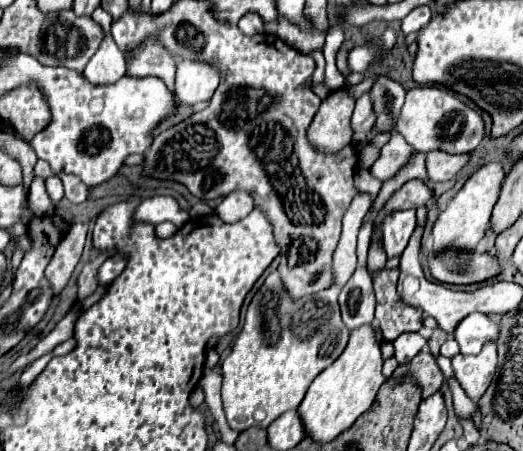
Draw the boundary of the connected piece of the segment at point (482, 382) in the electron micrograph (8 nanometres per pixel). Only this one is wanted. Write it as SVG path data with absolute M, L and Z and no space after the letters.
M487 342L483 344L481 352L475 356L463 356L457 354L451 358L453 364L453 372L459 380L459 384L463 386L463 390L467 392L467 396L477 402L487 386L491 384L491 378L495 374L497 368L497 346L495 342Z

